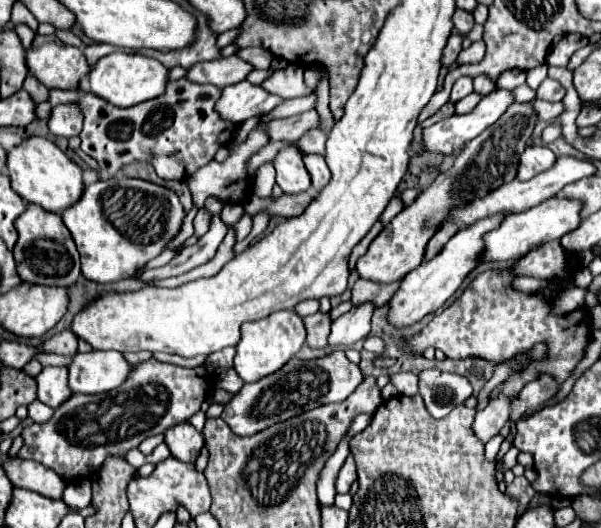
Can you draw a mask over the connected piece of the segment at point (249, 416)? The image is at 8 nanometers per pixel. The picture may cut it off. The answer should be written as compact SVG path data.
M332 352L330 356L318 360L298 360L292 358L278 374L270 374L270 378L262 378L254 384L246 384L226 406L222 412L222 420L232 428L238 436L254 436L278 422L290 420L302 412L308 412L316 406L324 406L330 402L346 400L360 384L364 376L356 364L352 364L344 352Z

